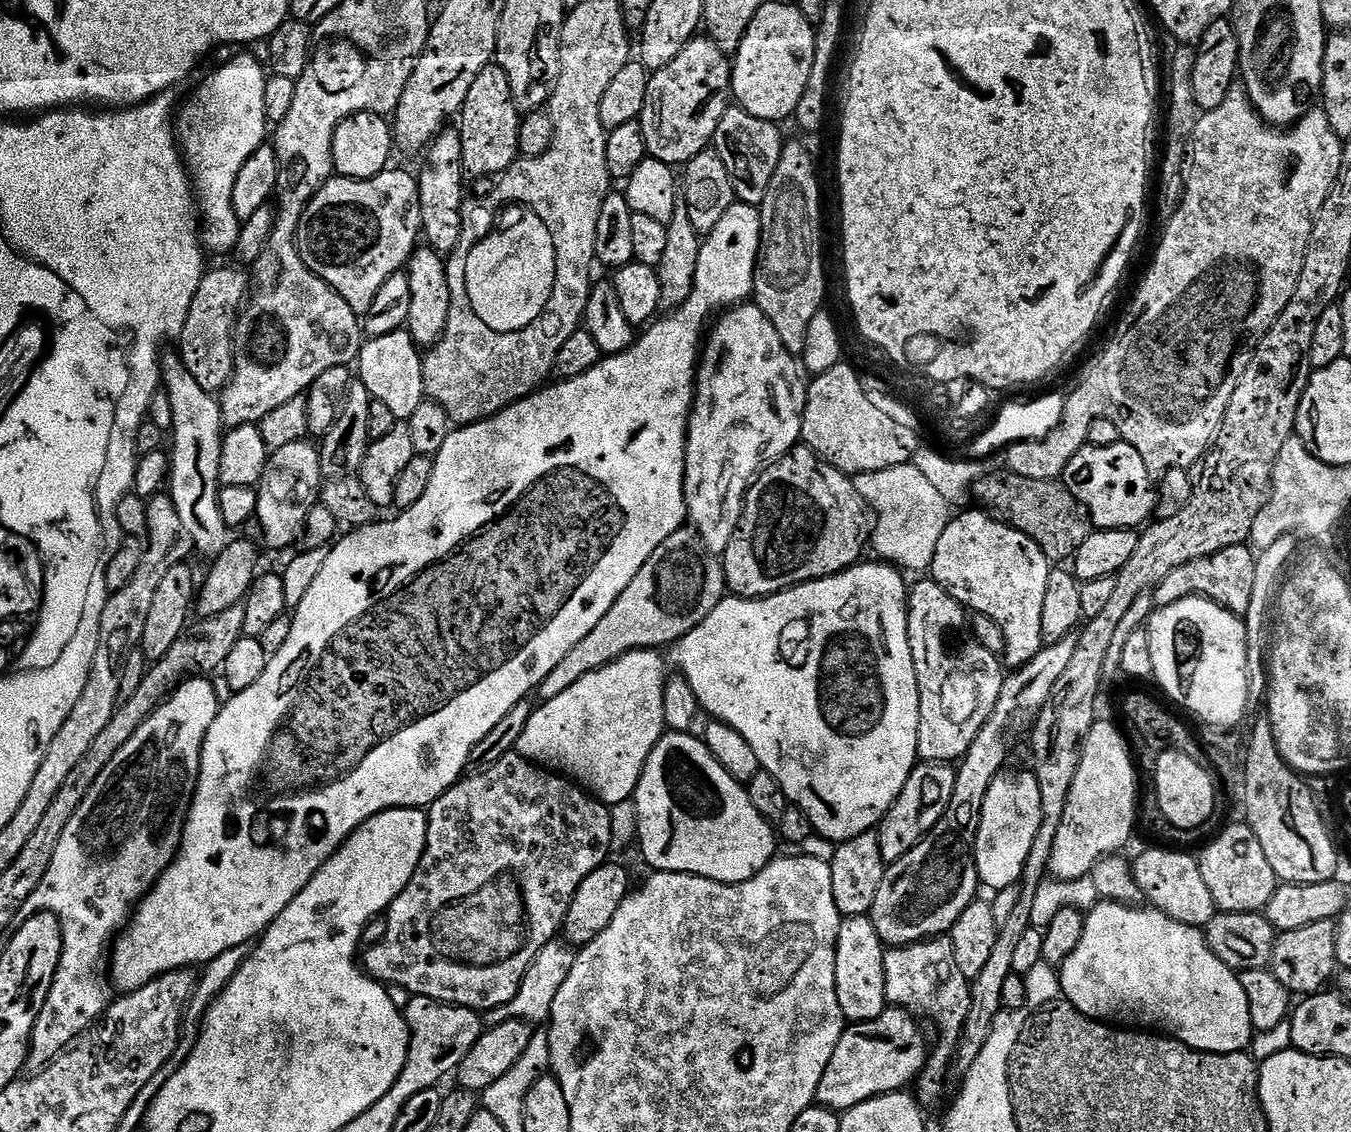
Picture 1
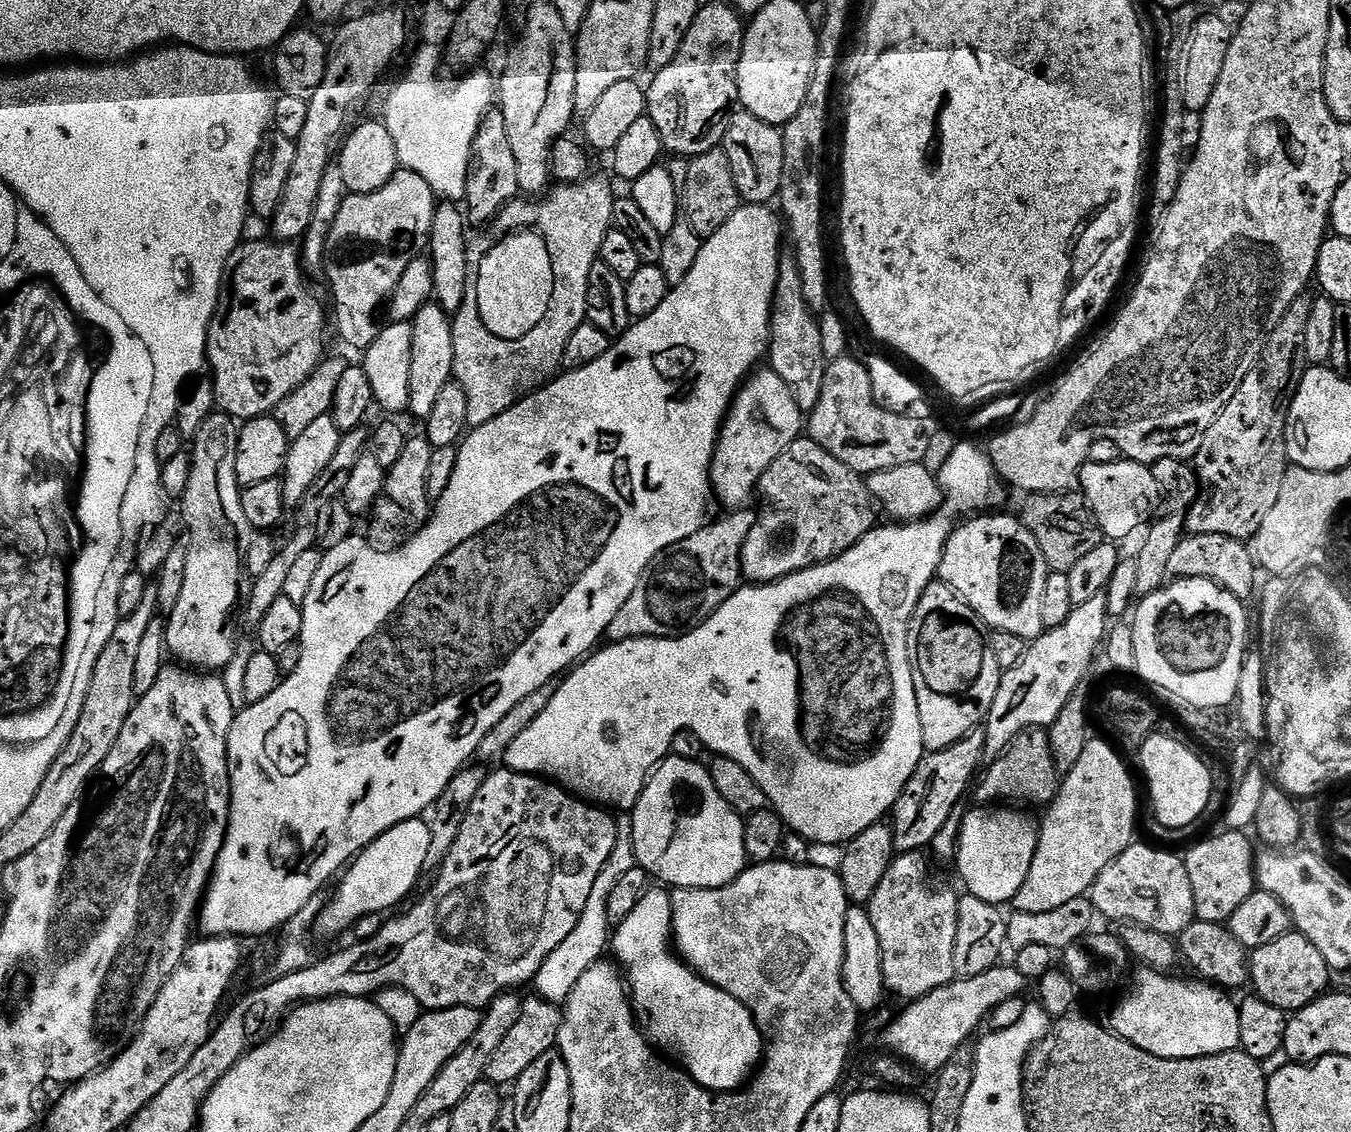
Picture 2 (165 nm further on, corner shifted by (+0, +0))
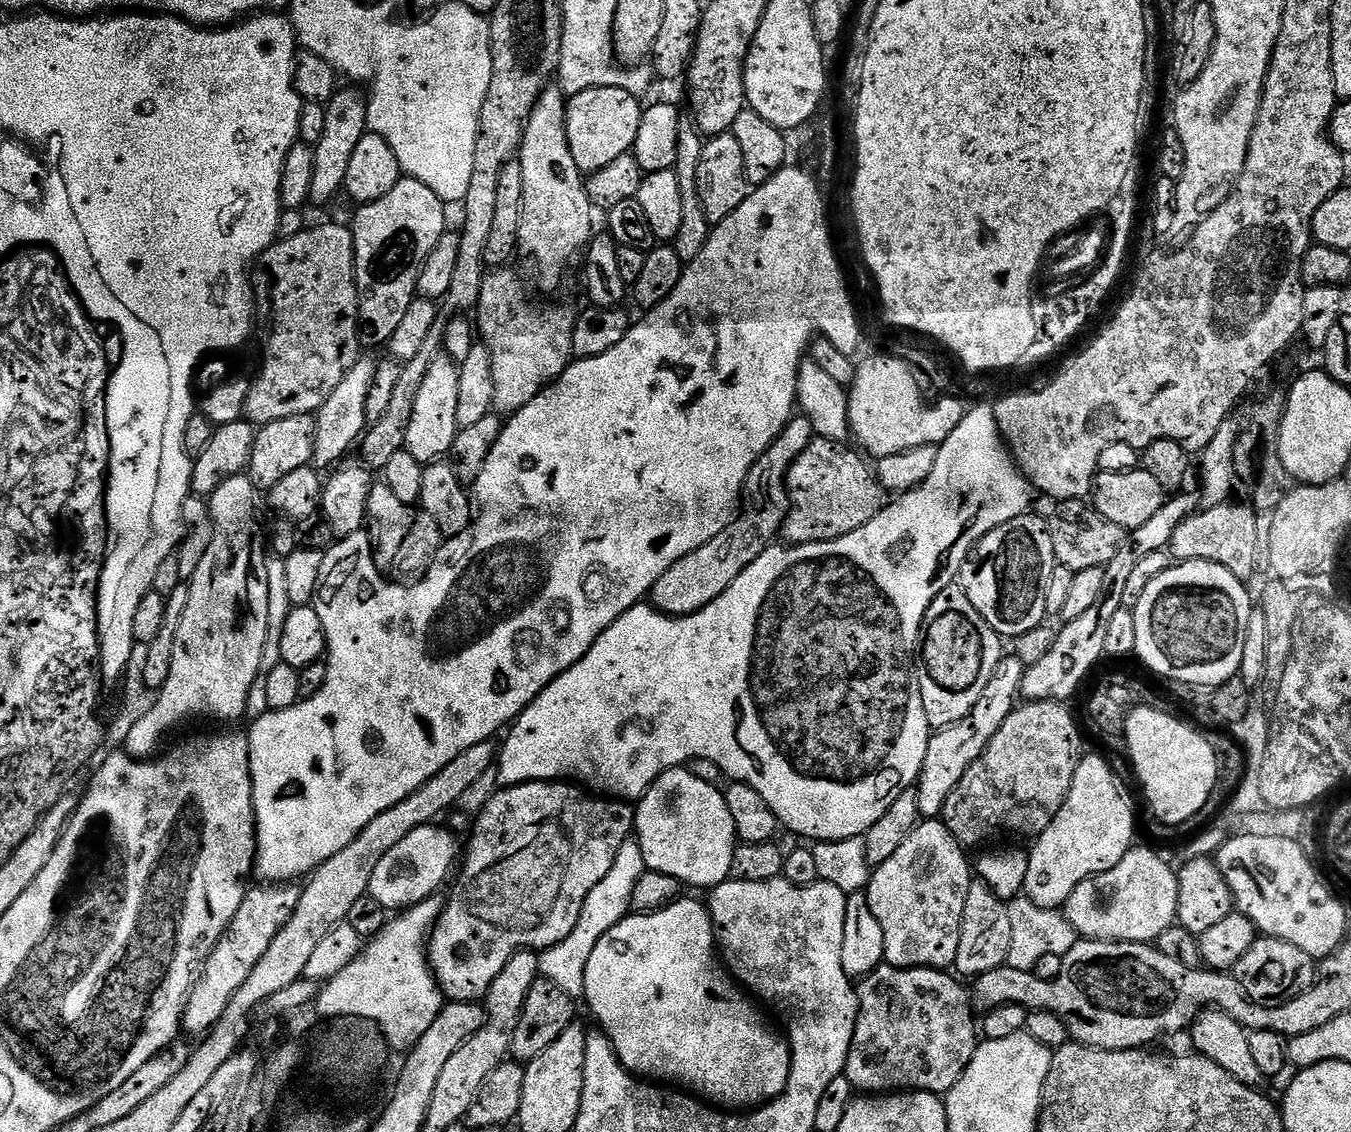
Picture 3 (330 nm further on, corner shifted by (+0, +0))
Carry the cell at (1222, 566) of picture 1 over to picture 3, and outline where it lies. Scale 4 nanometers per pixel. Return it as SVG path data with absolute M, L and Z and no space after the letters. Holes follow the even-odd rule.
M1219 504L1213 508L1197 510L1194 515L1185 518L1178 530L1174 530L1166 549L1173 561L1181 564L1191 560L1214 562L1218 566L1226 566L1226 570L1230 570L1230 574L1239 580L1251 581L1260 560L1262 564L1262 524L1260 528L1256 521L1257 509L1245 504Z

